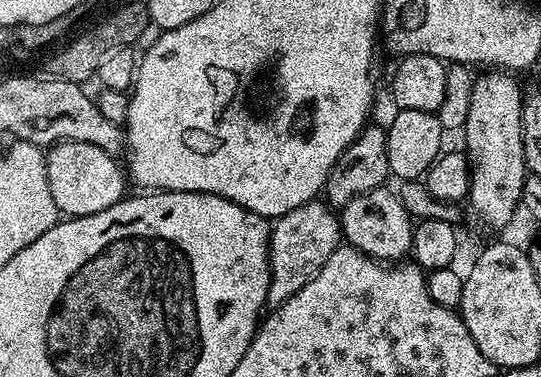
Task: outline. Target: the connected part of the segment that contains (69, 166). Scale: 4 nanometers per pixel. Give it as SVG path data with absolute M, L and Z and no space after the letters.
M79 141L55 143L48 148L45 155L47 169L47 185L51 189L51 197L55 201L58 212L65 217L90 215L99 213L120 199L126 198L126 176L117 168L118 160L108 155L95 145L87 145Z

